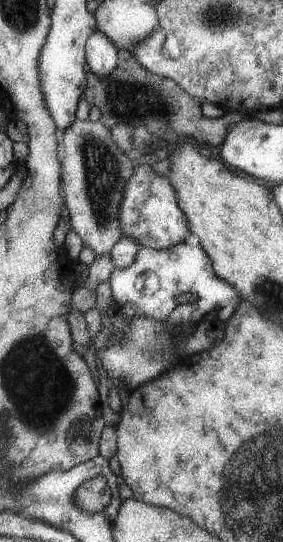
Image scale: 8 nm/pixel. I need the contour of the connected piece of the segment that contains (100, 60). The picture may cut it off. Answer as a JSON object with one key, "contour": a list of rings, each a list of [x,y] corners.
{"contour":[[[96,29],[87,41],[87,65],[100,78],[111,76],[118,67],[118,47],[101,30]]]}

